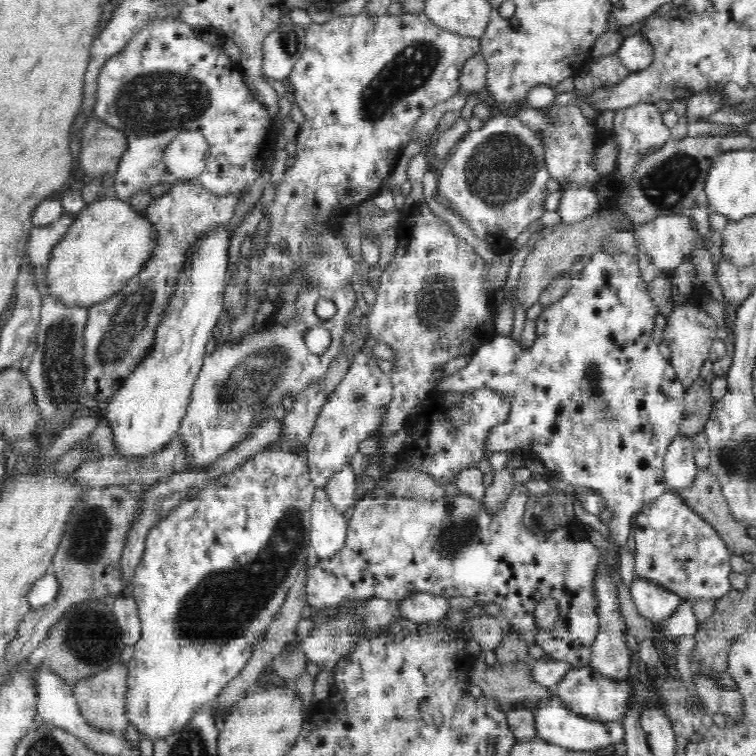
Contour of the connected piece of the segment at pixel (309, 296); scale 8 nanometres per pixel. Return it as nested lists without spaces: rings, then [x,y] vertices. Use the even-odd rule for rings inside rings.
[[[351,284],[339,289],[310,288],[306,291],[306,295],[294,301],[294,308],[296,308],[296,316],[290,324],[280,324],[280,326],[275,323],[270,324],[262,332],[249,329],[238,342],[228,340],[219,348],[216,347],[213,353],[204,357],[203,365],[190,395],[186,416],[182,418],[182,424],[178,428],[177,438],[183,444],[188,471],[209,471],[219,456],[228,452],[230,448],[234,448],[234,444],[238,444],[251,432],[251,426],[258,424],[251,422],[254,416],[258,416],[258,412],[262,412],[264,408],[278,406],[284,402],[284,396],[296,398],[310,384],[324,378],[334,358],[346,349],[346,336],[352,330],[350,318],[352,310],[356,308],[356,294]],[[322,299],[331,300],[336,305],[337,311],[330,319],[320,319],[314,313],[314,307],[318,304],[318,300]],[[316,326],[326,328],[332,334],[332,342],[324,354],[312,354],[304,341],[304,334]]]

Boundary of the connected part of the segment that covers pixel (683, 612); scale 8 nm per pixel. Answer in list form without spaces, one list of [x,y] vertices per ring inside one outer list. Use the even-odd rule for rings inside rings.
[[[683,600],[676,612],[660,626],[654,626],[658,639],[677,639],[686,634],[696,635],[700,628],[700,620],[694,613],[693,601]]]

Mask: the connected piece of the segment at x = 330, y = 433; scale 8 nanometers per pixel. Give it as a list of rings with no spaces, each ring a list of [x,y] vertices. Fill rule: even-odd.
[[[358,352],[351,359],[346,376],[328,396],[316,418],[310,440],[306,442],[310,477],[317,489],[325,487],[334,474],[350,465],[352,456],[358,452],[358,444],[378,431],[386,406],[393,397],[391,378],[378,367],[373,354]]]

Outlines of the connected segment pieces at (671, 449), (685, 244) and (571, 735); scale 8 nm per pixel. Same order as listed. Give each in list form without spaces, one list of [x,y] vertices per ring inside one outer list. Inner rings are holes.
[[[676,434],[668,446],[665,454],[665,483],[668,490],[672,493],[678,493],[680,488],[686,488],[692,481],[695,480],[696,473],[699,472],[699,467],[695,463],[694,445],[692,439],[687,435]]]
[[[674,214],[654,218],[634,228],[641,254],[646,254],[660,273],[672,274],[696,248],[696,230],[689,214]]]
[[[557,695],[550,696],[548,698],[544,698],[544,700],[540,700],[537,705],[534,705],[532,707],[532,710],[534,712],[534,717],[535,717],[535,727],[536,727],[536,738],[541,739],[544,741],[550,742],[550,744],[557,745],[558,747],[563,747],[566,748],[570,751],[592,751],[592,752],[602,752],[602,746],[608,746],[610,744],[612,747],[615,744],[618,743],[625,743],[626,739],[626,730],[624,729],[624,725],[622,725],[621,722],[618,721],[594,721],[594,720],[589,720],[589,718],[582,717],[574,712],[571,712],[561,701],[560,698]]]

